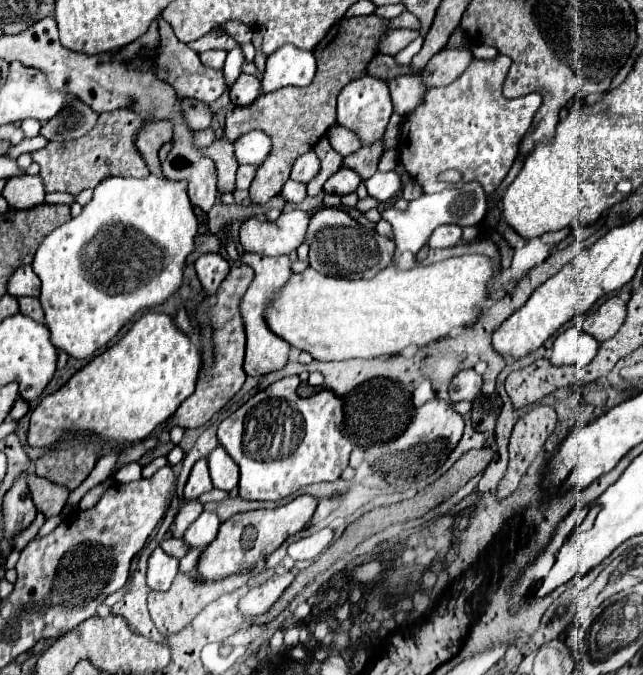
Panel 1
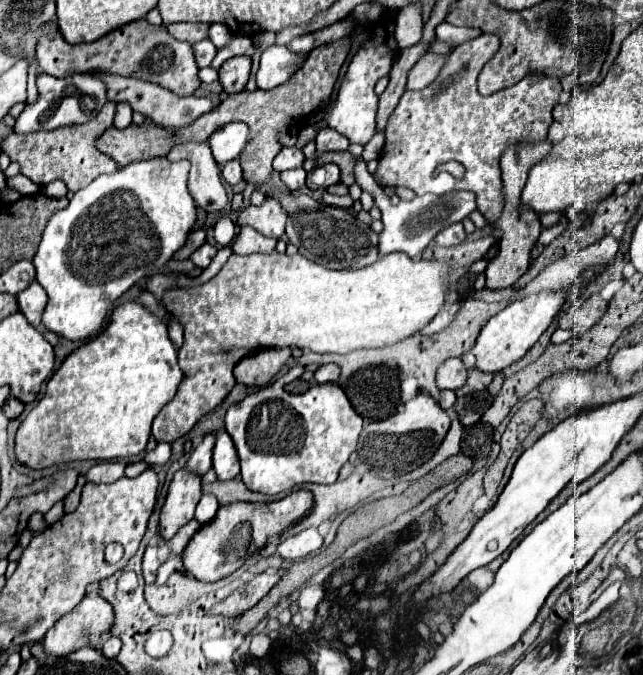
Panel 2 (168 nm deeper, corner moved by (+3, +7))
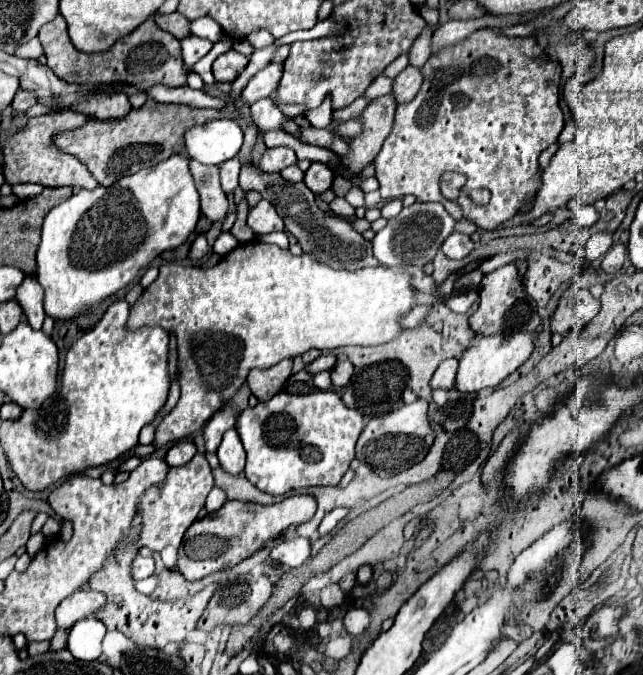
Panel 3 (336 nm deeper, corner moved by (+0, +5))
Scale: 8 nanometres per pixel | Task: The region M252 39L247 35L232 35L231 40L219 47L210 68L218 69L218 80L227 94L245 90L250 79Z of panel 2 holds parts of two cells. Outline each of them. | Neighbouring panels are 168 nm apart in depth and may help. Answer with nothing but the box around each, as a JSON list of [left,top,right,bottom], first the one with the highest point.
[[210,35,252,69],[218,54,251,94]]

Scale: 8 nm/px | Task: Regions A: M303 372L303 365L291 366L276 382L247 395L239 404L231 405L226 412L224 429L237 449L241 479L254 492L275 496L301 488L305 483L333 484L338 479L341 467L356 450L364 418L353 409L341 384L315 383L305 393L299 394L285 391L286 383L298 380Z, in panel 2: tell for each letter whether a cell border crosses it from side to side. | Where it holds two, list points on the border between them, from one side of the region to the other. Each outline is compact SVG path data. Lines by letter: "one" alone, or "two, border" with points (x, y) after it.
A: one

